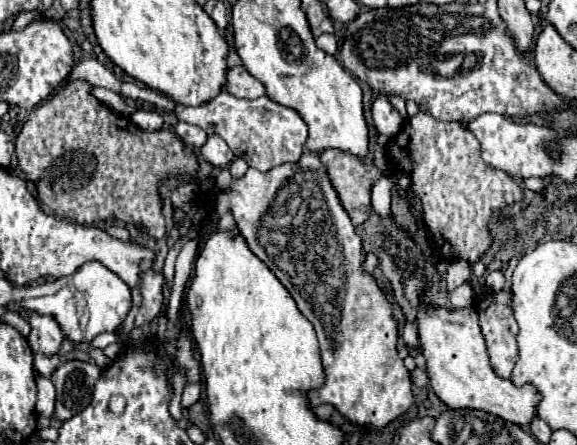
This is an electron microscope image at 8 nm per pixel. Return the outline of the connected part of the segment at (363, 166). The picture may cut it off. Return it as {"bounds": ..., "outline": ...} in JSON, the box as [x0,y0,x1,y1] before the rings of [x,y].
{"bounds":[320,149,384,227],"outline":[[[330,149],[328,153],[320,153],[320,157],[322,163],[328,165],[330,181],[334,181],[334,189],[350,213],[352,223],[356,227],[362,225],[370,217],[370,187],[384,173],[350,153]]]}

